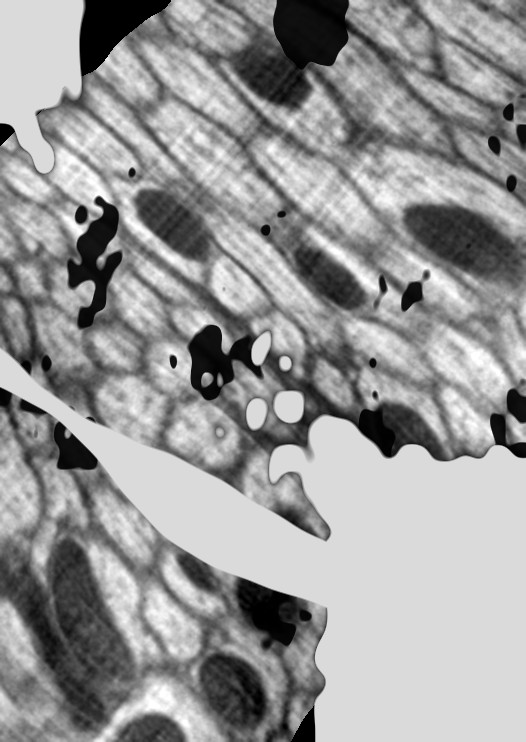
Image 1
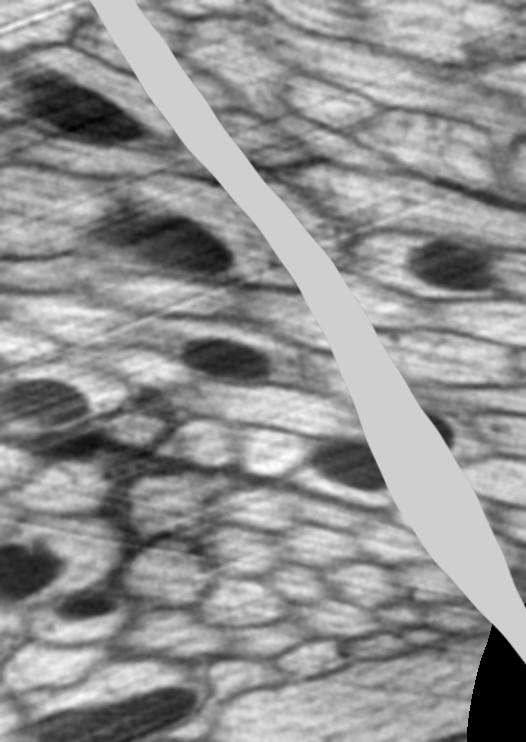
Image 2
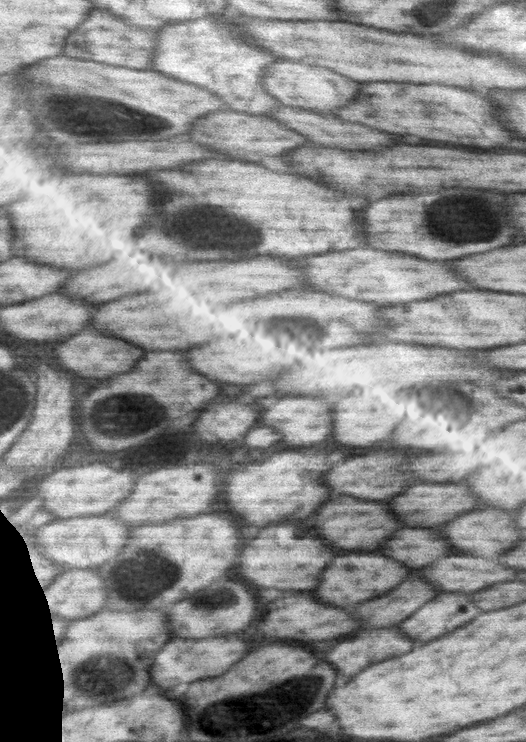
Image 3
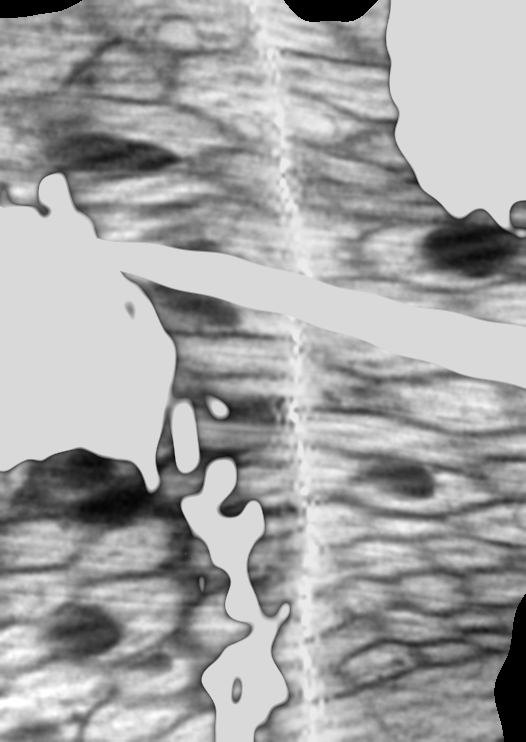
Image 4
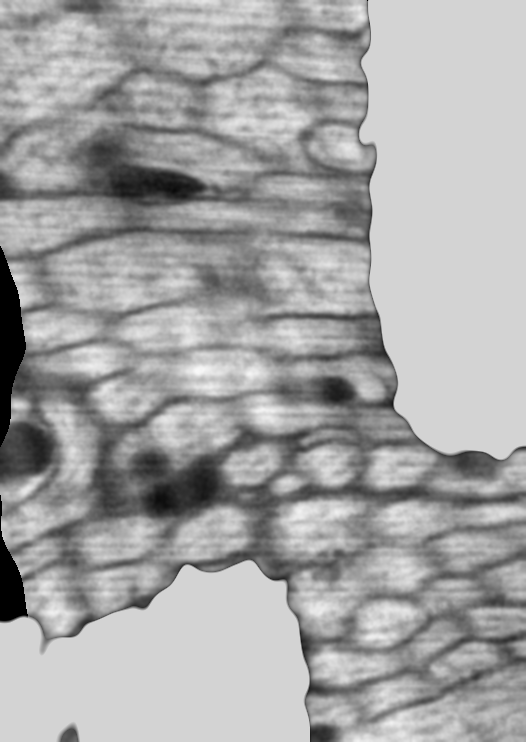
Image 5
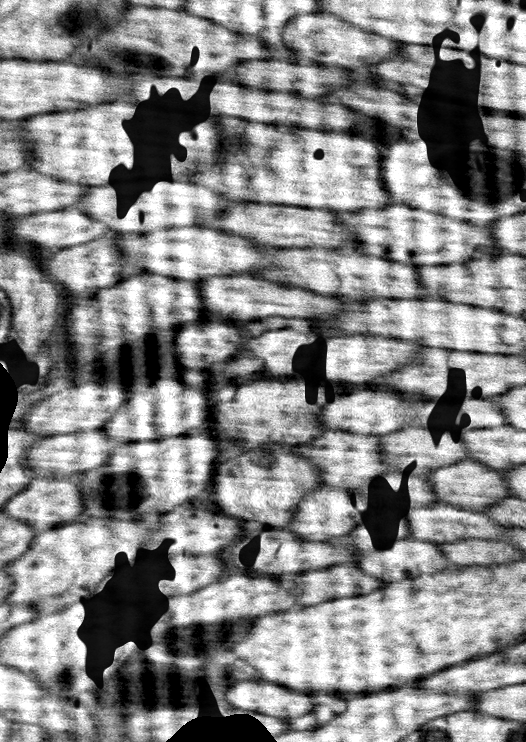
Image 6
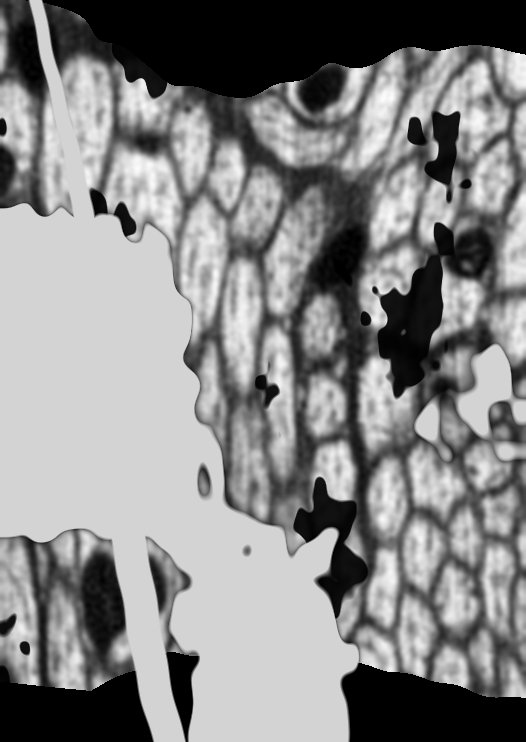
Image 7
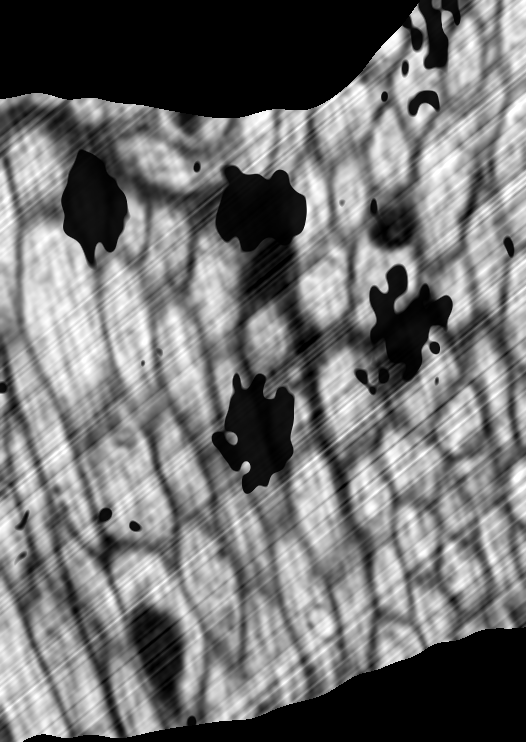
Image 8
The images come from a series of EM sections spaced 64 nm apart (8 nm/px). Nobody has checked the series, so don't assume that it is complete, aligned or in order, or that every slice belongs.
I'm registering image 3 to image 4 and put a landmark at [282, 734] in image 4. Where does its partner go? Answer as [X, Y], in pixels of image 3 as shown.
[347, 670]

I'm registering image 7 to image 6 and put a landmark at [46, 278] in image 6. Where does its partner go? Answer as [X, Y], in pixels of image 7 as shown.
[280, 153]

